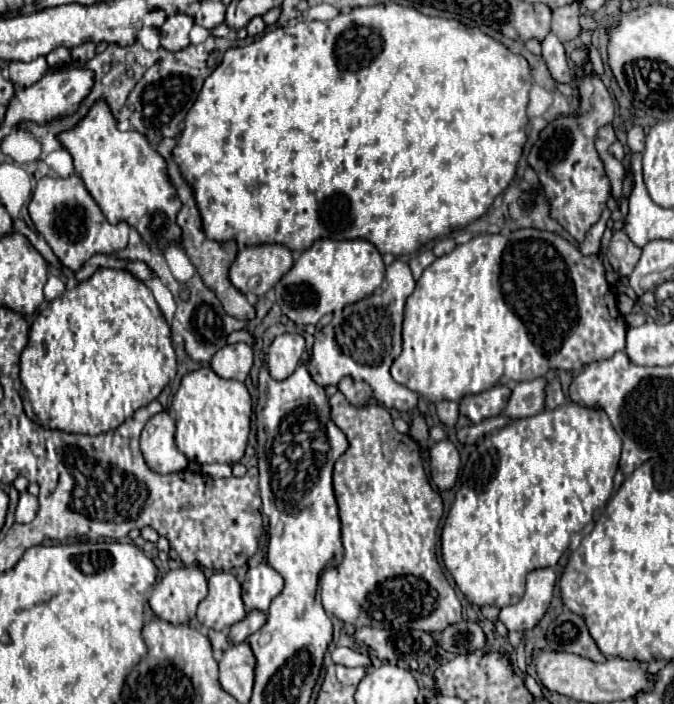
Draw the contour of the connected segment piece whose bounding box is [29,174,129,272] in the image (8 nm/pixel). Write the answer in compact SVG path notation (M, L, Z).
M77 174L69 178L41 178L29 202L29 216L61 264L73 272L77 272L93 254L113 254L127 246L129 226L125 222L109 224Z

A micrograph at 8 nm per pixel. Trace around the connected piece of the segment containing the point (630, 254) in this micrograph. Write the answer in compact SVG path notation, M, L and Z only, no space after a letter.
M619 230L613 234L607 248L607 260L621 278L627 278L633 272L639 256L641 256L641 248L637 248L625 232Z

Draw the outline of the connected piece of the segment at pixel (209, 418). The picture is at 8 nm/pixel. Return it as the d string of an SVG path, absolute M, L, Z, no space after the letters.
M199 368L183 376L171 402L171 416L177 422L177 448L199 464L235 464L243 458L251 430L251 396L243 382L219 378L211 368Z

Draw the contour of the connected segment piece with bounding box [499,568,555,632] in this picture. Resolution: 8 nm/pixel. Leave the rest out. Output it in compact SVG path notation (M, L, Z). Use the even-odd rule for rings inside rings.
M551 568L533 570L527 574L527 590L523 598L513 604L505 606L499 614L501 622L507 626L509 632L531 630L549 608L551 596L555 586L555 572Z

